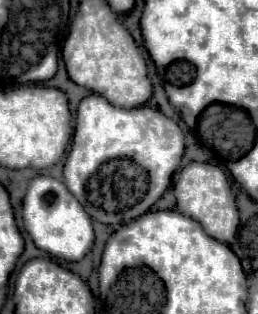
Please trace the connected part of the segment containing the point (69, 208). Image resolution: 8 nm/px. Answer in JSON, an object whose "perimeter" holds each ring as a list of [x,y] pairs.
{"perimeter":[[[36,176],[24,196],[22,204],[22,218],[24,218],[24,228],[32,236],[34,244],[52,254],[54,258],[68,260],[68,262],[78,262],[84,258],[84,254],[92,248],[94,242],[94,230],[92,230],[92,220],[82,210],[82,204],[66,190],[64,182],[50,178],[50,176]]]}

